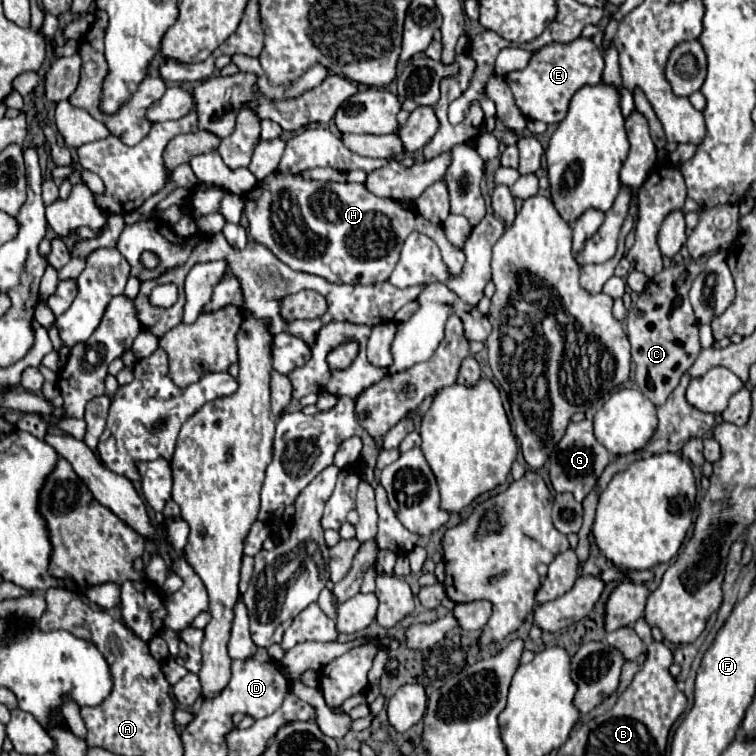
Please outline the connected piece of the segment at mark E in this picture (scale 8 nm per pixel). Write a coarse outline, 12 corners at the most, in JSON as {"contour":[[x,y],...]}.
{"contour":[[588,38],[546,44],[506,74],[528,120],[558,124],[602,80]]}

